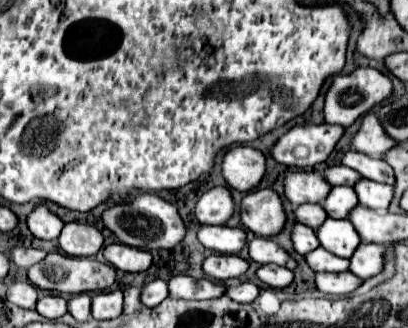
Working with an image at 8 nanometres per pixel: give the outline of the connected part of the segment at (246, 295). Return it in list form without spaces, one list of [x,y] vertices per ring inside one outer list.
[[[243,281],[243,283],[235,285],[235,287],[229,287],[227,293],[229,293],[229,297],[231,297],[233,301],[239,301],[239,303],[253,303],[253,301],[257,299],[257,295],[259,295],[259,287],[257,287],[255,283]]]

